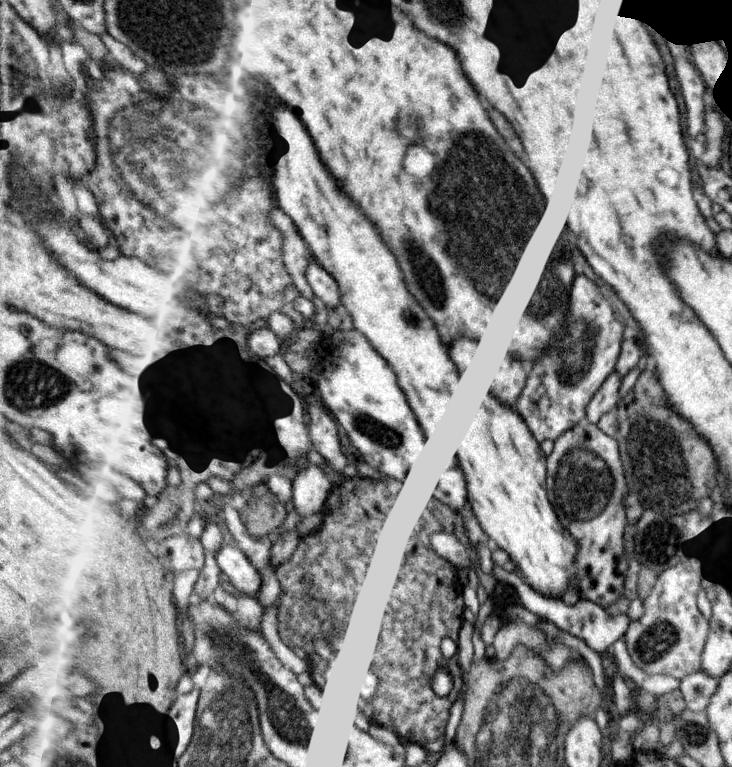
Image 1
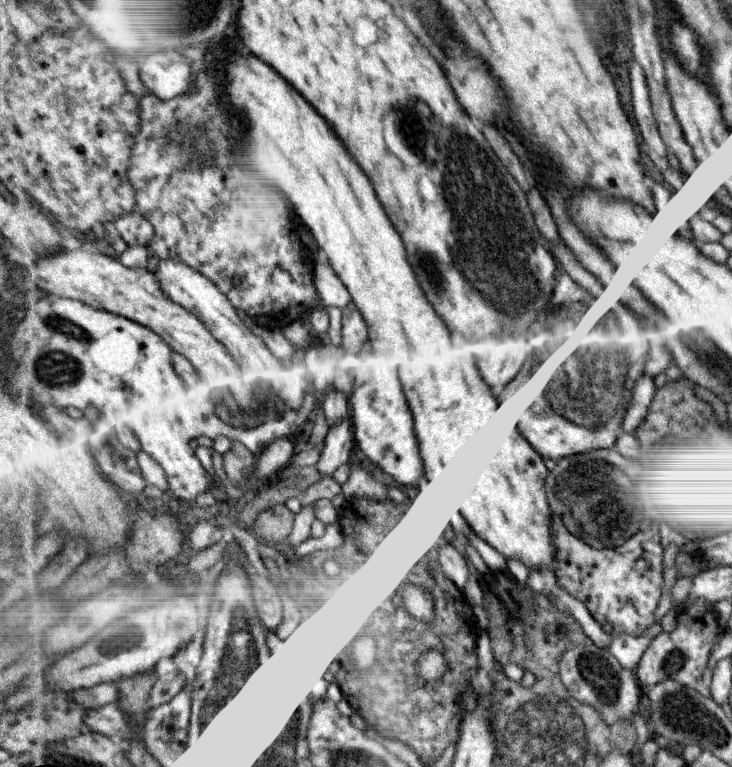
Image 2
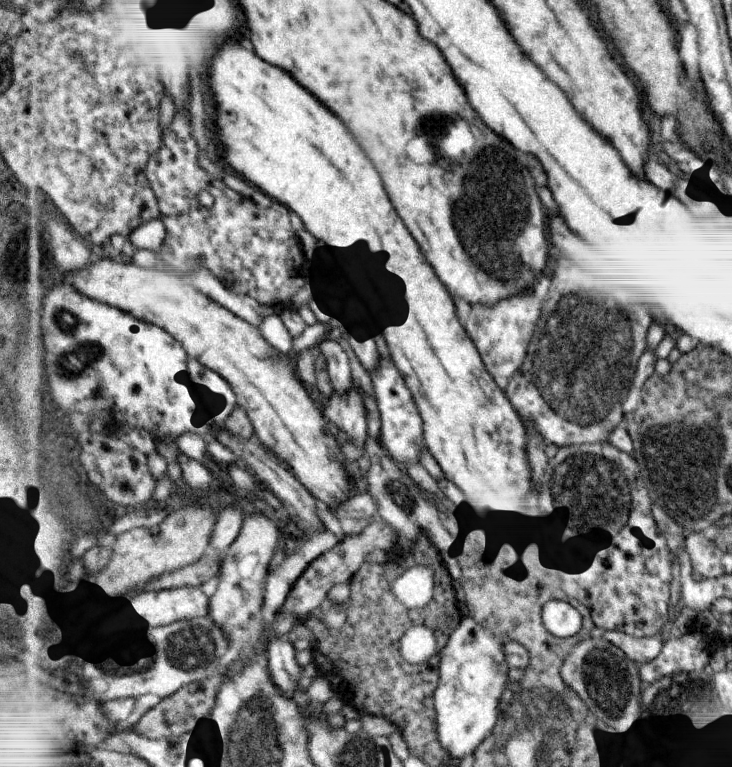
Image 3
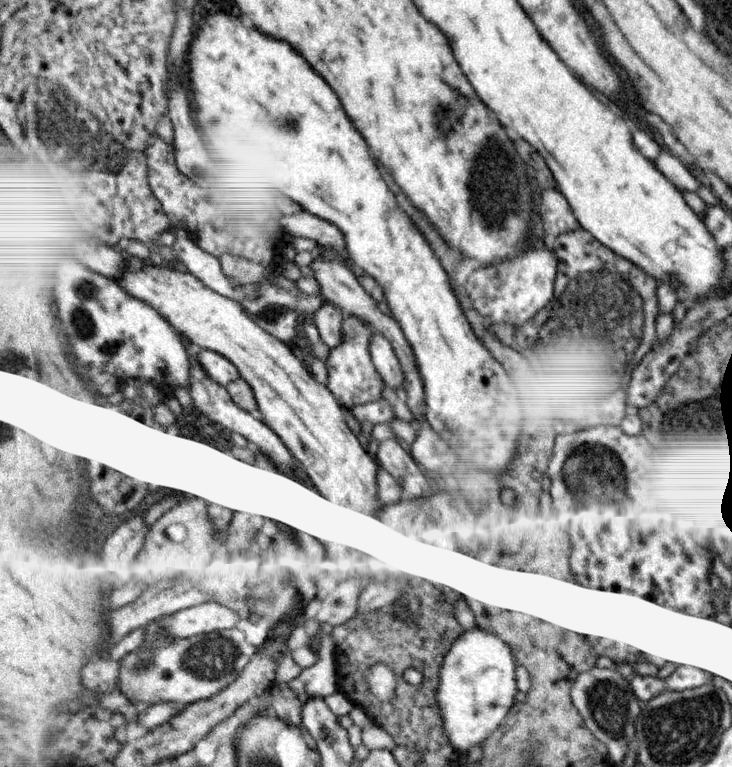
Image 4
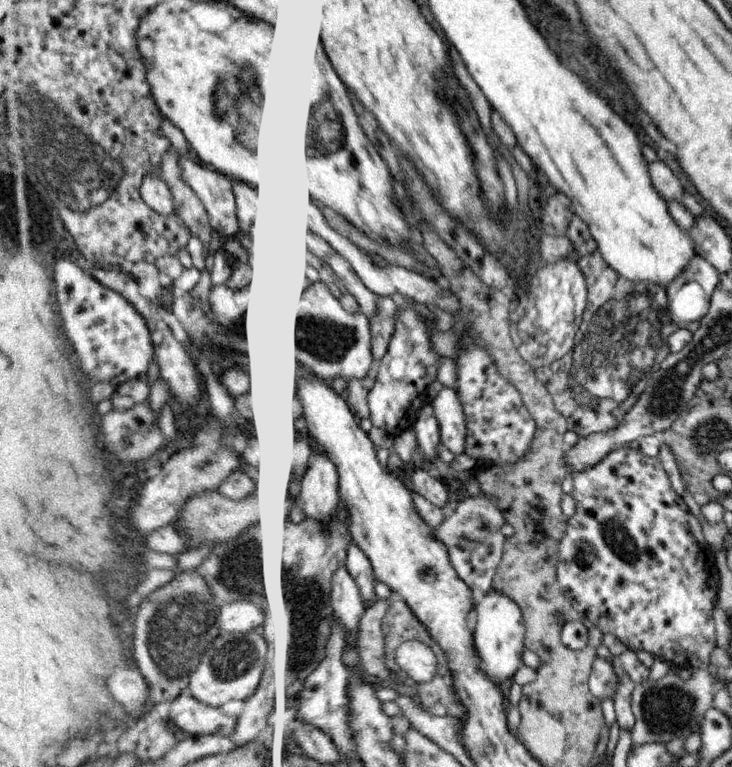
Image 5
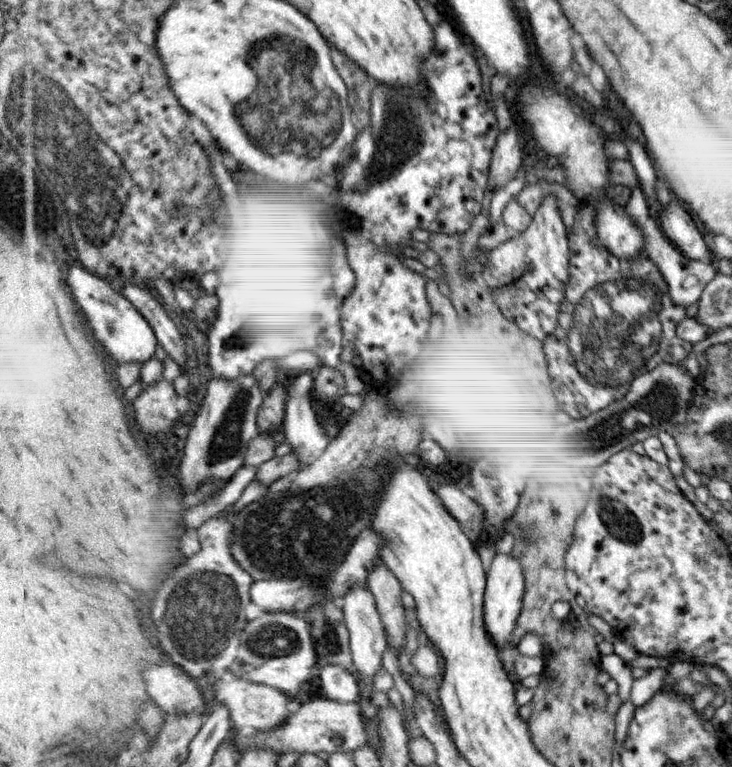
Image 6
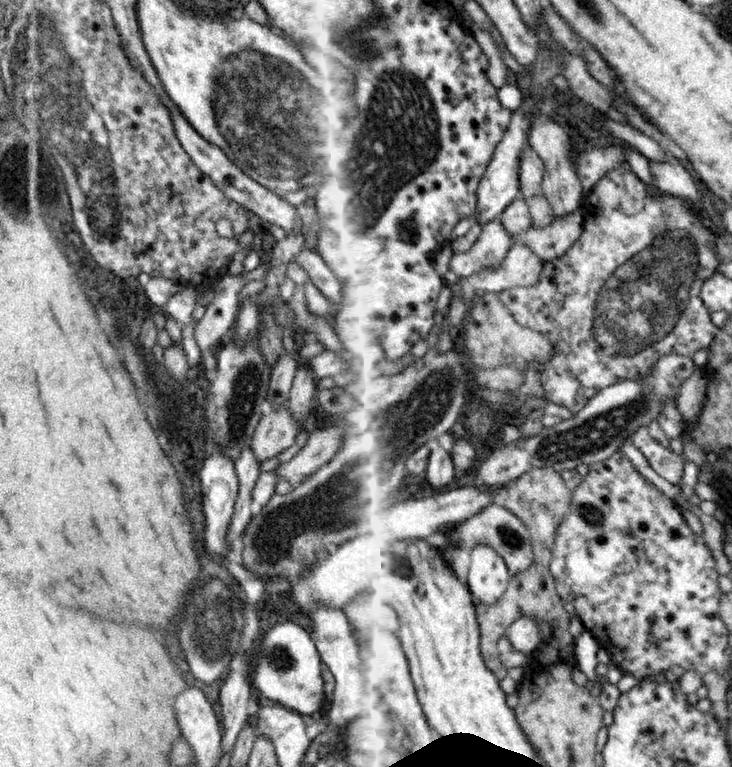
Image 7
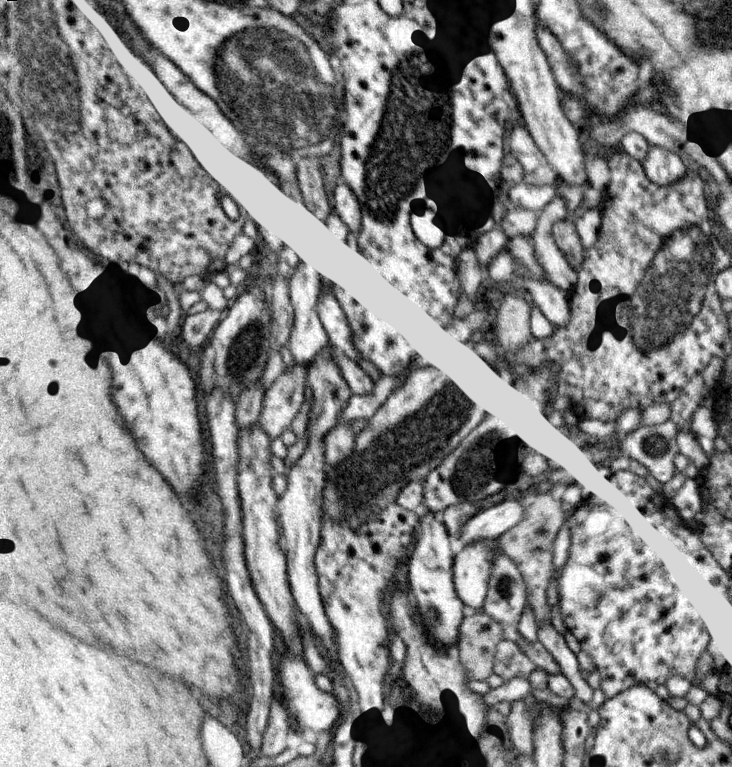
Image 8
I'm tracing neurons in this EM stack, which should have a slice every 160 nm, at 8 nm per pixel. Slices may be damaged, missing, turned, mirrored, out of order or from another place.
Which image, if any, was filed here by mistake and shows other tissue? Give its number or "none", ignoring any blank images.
none

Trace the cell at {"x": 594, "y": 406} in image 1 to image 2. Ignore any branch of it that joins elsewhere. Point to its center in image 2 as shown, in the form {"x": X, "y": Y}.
{"x": 644, "y": 397}

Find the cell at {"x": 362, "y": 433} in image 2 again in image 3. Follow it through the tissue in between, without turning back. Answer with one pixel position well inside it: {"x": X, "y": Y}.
{"x": 402, "y": 430}

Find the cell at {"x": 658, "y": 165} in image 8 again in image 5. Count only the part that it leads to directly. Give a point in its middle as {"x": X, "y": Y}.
{"x": 707, "y": 240}

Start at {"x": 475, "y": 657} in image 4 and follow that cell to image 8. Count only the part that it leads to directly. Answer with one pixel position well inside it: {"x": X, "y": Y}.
{"x": 473, "y": 567}

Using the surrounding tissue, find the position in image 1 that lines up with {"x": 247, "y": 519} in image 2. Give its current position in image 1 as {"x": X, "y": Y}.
{"x": 244, "y": 514}

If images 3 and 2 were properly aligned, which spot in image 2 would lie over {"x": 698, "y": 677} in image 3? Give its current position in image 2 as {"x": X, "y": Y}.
{"x": 707, "y": 681}

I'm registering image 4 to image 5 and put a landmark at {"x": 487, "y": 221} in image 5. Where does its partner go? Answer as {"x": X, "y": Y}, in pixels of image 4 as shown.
{"x": 457, "y": 177}

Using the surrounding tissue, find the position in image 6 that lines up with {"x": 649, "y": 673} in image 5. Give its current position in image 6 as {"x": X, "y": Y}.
{"x": 664, "y": 662}

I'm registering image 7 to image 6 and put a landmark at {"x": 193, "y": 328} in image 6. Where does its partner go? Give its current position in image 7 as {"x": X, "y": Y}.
{"x": 197, "y": 324}

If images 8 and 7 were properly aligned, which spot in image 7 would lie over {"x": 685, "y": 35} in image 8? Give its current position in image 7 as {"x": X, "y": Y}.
{"x": 685, "y": 41}

